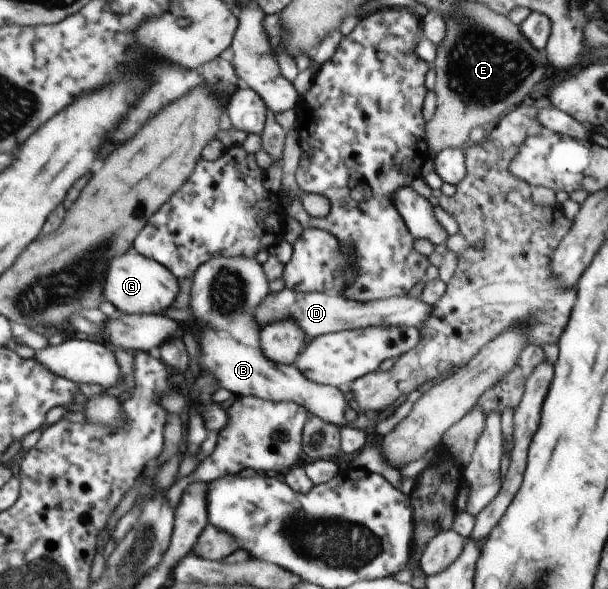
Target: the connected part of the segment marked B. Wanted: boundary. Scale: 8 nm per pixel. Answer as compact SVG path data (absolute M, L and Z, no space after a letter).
M214 256L207 263L201 263L192 278L188 301L189 311L191 319L195 321L195 318L199 318L203 322L203 324L198 325L202 328L202 334L205 334L205 338L199 342L201 354L198 357L198 366L201 368L200 371L211 373L213 378L218 380L218 388L223 387L230 390L235 398L251 395L266 401L291 401L298 405L304 405L311 415L343 428L346 401L337 387L314 383L302 372L298 372L293 364L277 364L264 356L259 344L259 330L261 329L256 327L252 312L255 307L260 306L270 288L267 288L267 279L262 265L255 257L225 258Z

